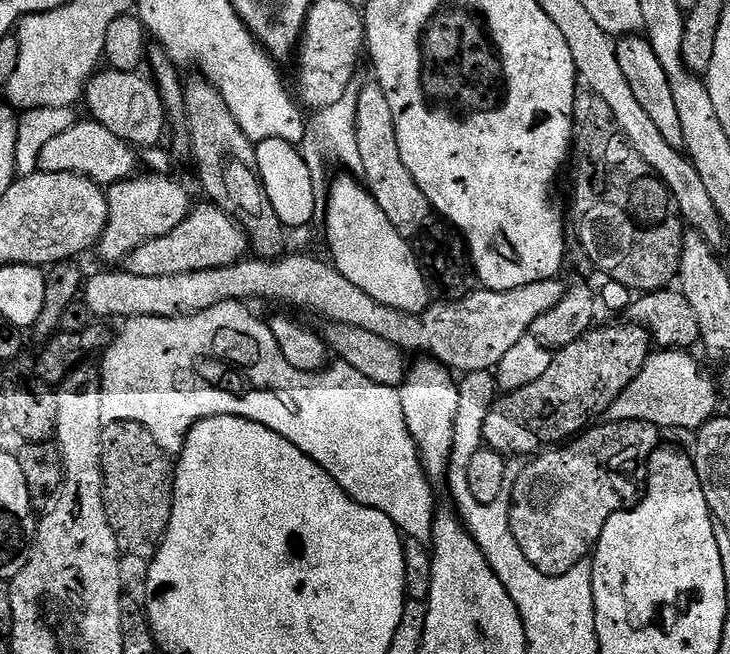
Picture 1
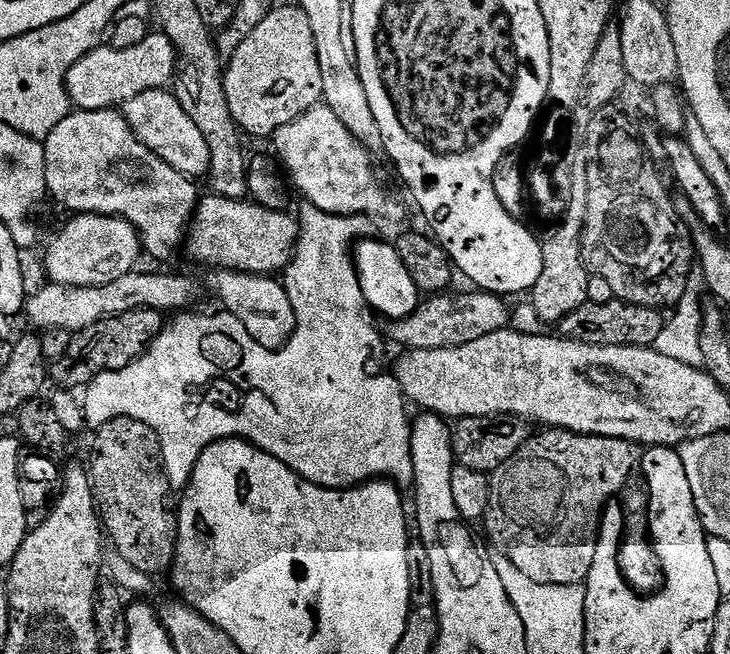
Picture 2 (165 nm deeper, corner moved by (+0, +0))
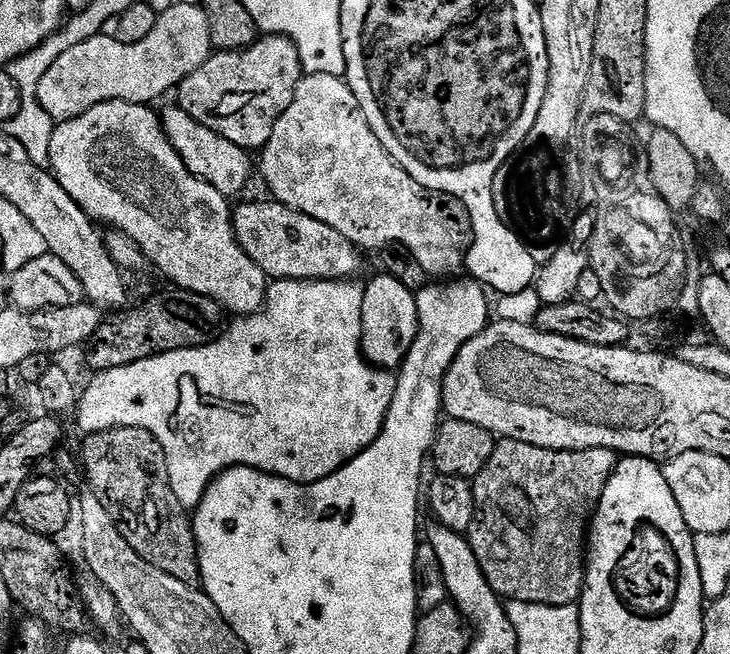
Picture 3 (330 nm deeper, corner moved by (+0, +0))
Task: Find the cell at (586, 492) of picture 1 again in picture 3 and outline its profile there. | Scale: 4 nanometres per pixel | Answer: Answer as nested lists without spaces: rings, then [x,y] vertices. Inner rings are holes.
[[[501,439],[490,462],[472,480],[474,522],[467,530],[468,545],[482,566],[486,582],[505,601],[517,600],[542,606],[576,604],[584,593],[586,537],[598,502],[618,463],[618,453],[605,448],[559,452]]]

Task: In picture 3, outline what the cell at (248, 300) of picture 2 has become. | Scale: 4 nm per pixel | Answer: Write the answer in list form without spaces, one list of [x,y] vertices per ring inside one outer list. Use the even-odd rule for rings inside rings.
[[[107,100],[86,110],[86,114],[78,114],[78,118],[59,121],[50,138],[52,175],[93,221],[109,224],[109,229],[129,236],[140,247],[149,265],[169,280],[169,285],[214,298],[225,313],[237,317],[256,315],[268,296],[270,277],[237,242],[229,197],[214,190],[210,182],[190,174],[178,150],[170,146],[161,117],[157,113],[155,116],[152,110],[146,104]]]

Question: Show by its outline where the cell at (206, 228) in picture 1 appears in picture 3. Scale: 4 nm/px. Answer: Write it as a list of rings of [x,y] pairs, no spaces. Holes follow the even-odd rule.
[[[271,198],[252,200],[232,208],[236,240],[250,258],[273,281],[346,280],[359,277],[361,249],[351,244],[338,230],[318,222]]]

